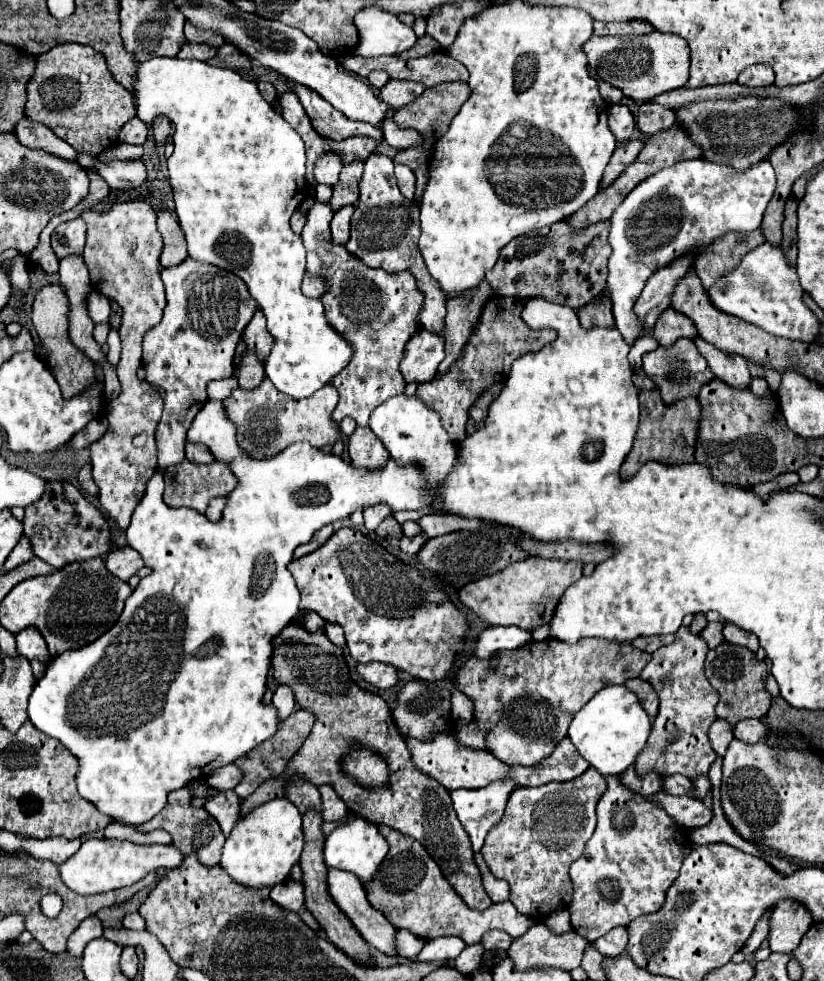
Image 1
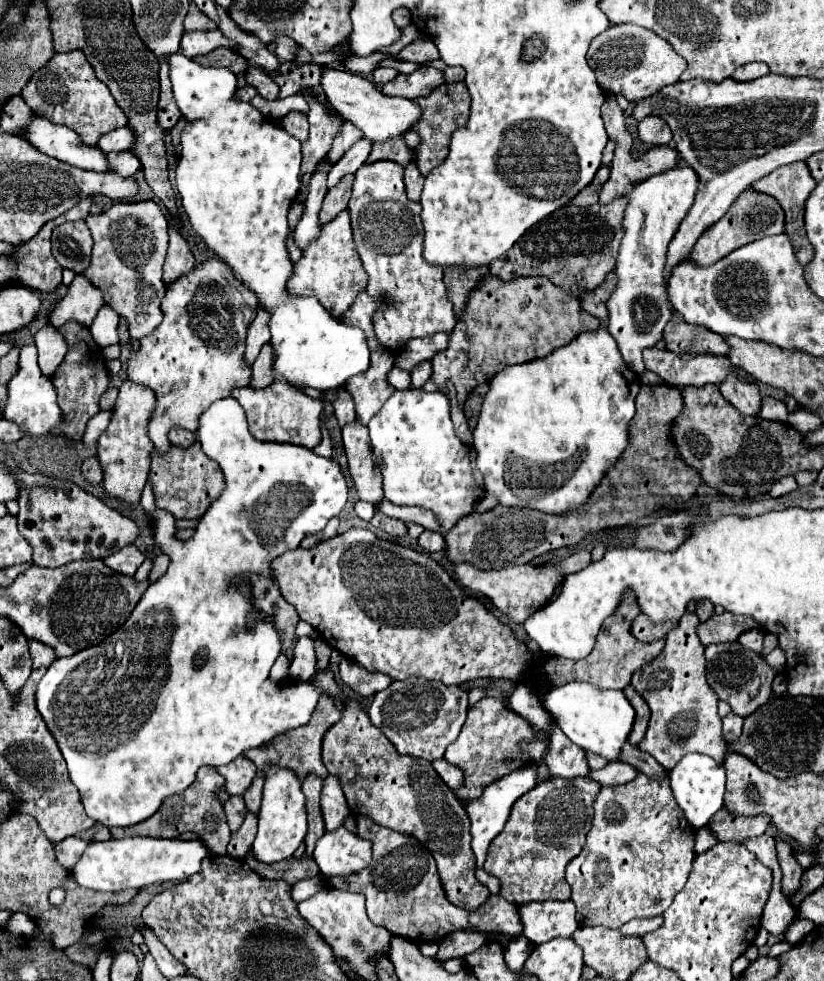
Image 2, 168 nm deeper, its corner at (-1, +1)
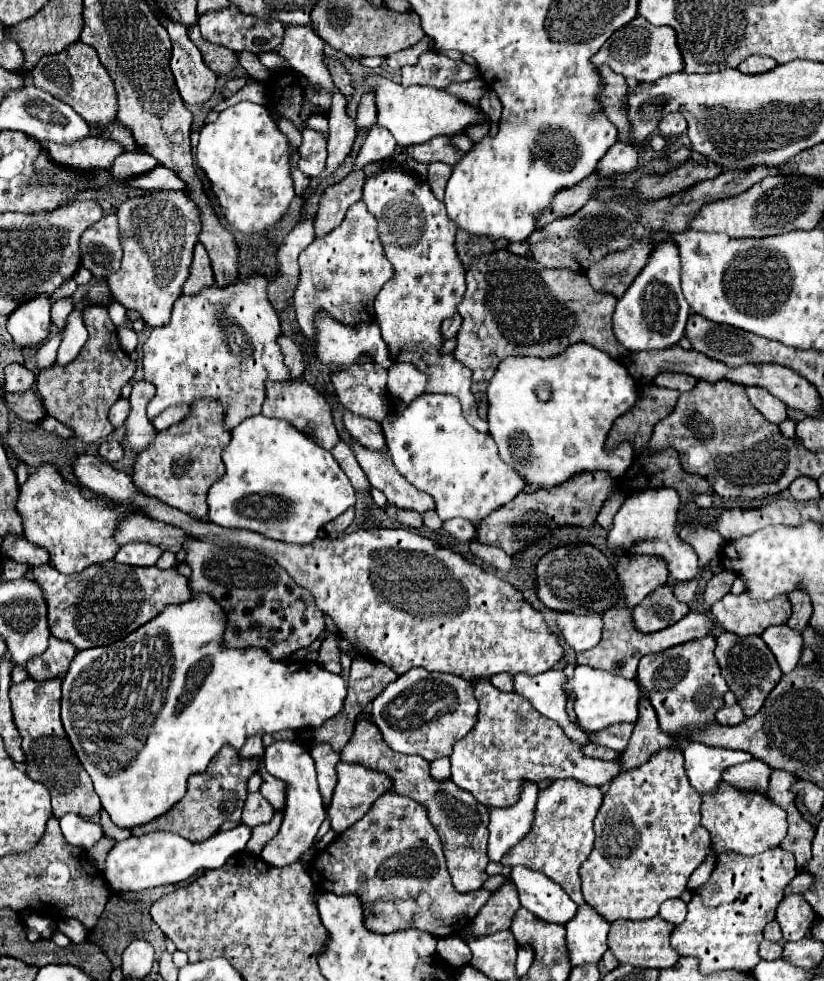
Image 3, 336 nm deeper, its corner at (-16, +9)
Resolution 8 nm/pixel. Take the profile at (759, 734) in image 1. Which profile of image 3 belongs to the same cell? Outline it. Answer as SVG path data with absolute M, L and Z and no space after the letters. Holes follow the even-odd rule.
M724 705L724 709L720 709L720 713L716 713L716 721L720 725L728 725L728 727L740 725L744 719L746 719L746 715L740 705Z

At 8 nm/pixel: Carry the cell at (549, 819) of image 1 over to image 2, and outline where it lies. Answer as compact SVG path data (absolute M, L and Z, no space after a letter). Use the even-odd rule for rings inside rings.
M589 777L577 779L547 779L525 793L511 809L505 829L493 839L483 869L499 875L499 895L521 905L527 901L567 901L571 887L565 881L567 863L577 857L585 845L585 835L591 829L593 801L601 785Z

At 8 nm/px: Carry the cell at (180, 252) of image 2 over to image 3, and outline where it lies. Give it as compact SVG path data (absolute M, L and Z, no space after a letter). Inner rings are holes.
M196 243L190 275L188 275L186 283L184 283L184 293L186 295L196 295L200 289L204 289L204 287L208 287L212 283L214 283L214 277L212 277L210 257L208 257L206 249L202 247L202 243Z

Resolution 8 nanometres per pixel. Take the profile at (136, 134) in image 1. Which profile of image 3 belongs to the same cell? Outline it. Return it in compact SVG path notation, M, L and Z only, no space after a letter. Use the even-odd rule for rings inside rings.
M92 135L88 141L82 141L80 145L44 145L44 149L50 153L52 161L66 163L74 169L88 171L88 169L108 169L112 167L114 157L124 153L124 147L114 139L104 139Z

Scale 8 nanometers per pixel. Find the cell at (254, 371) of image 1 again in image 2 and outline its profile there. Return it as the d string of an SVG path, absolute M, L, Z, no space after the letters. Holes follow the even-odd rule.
M263 345L259 357L255 359L255 363L251 365L253 369L253 379L251 379L251 387L255 389L265 389L275 381L275 373L273 373L273 349L271 345Z

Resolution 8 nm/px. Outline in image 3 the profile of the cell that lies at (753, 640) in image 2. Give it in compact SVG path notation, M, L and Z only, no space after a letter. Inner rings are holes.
M778 625L778 627L768 627L760 637L776 655L782 673L790 673L798 667L802 655L802 635L798 631L790 629L788 625Z

